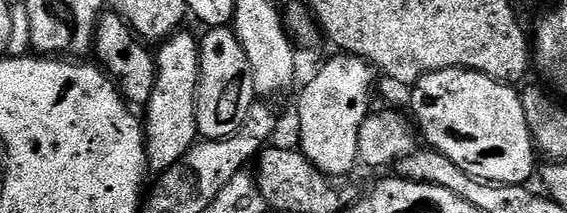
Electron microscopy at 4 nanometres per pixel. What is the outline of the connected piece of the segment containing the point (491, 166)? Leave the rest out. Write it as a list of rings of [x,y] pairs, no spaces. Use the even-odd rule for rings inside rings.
[[[442,69],[425,74],[420,81],[415,82],[410,93],[411,109],[415,112],[413,121],[421,137],[423,132],[423,137],[427,140],[424,142],[441,155],[453,159],[453,163],[457,163],[461,171],[498,185],[527,185],[534,173],[536,176],[537,150],[531,140],[529,123],[525,123],[520,90],[514,84],[489,79],[489,75],[475,73],[472,69]]]

